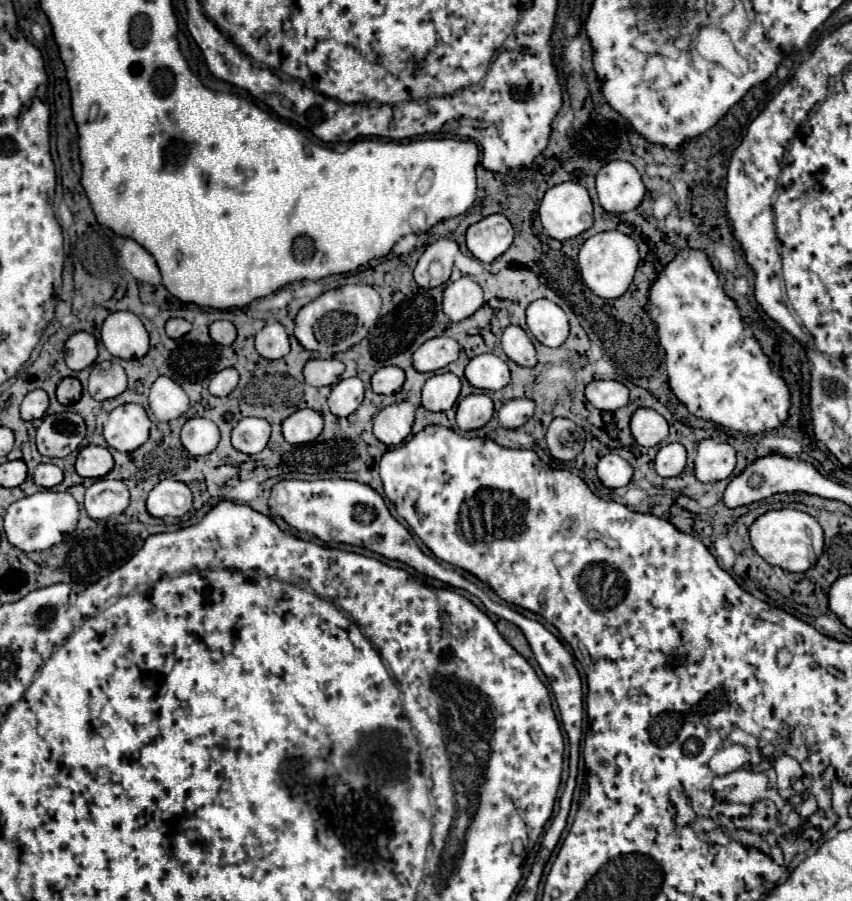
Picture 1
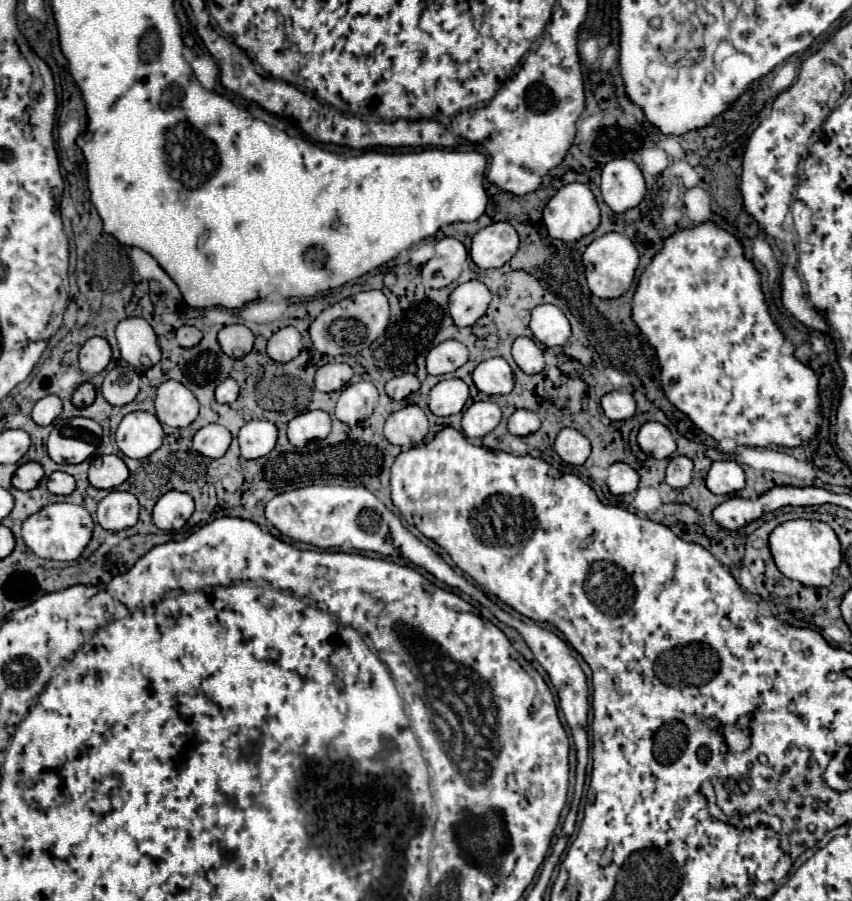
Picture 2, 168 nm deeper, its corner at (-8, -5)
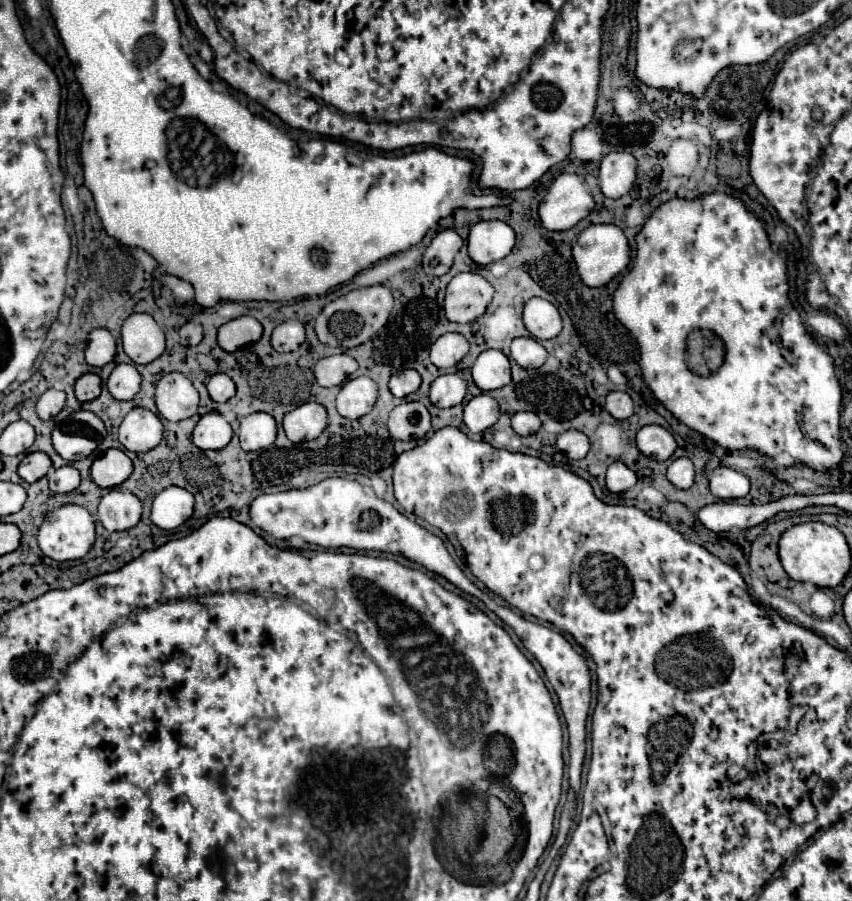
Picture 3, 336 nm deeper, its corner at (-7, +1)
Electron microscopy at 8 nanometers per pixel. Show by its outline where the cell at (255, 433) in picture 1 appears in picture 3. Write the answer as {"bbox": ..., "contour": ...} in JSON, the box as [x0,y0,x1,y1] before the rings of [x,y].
{"bbox":[238,412,276,452],"contour":[[[254,412],[242,420],[238,438],[242,448],[248,452],[268,448],[276,440],[276,422],[270,414]]]}

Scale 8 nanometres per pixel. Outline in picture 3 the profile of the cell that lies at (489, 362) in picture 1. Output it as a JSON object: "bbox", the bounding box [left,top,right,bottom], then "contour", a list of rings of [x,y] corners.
{"bbox":[472,350,510,392],"contour":[[[484,350],[472,366],[472,378],[484,392],[502,388],[510,382],[510,360],[500,350]]]}

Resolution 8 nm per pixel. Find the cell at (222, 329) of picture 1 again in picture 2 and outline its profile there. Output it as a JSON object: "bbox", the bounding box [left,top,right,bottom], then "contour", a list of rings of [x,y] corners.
{"bbox":[219,324,255,358],"contour":[[[241,324],[225,326],[225,328],[221,328],[221,332],[219,332],[221,350],[223,350],[227,356],[233,356],[233,358],[241,358],[241,356],[245,356],[247,352],[251,352],[253,340],[255,340],[253,332],[251,332],[247,326],[241,326]]]}

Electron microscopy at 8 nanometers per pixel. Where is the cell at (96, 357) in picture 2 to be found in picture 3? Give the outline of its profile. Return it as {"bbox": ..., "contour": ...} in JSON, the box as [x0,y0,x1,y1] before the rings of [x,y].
{"bbox":[86,328,116,366],"contour":[[[98,328],[90,332],[88,346],[86,346],[86,362],[90,366],[104,366],[112,362],[116,354],[116,342],[106,328]]]}

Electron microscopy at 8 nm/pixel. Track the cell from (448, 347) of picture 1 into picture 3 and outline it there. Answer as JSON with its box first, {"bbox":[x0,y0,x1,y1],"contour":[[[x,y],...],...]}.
{"bbox":[430,334,468,368],"contour":[[[444,334],[430,348],[430,360],[438,368],[452,368],[468,354],[468,342],[462,334]]]}

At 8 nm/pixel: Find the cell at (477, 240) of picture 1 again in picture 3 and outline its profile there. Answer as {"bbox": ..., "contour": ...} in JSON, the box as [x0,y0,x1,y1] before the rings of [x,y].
{"bbox":[468,220,514,264],"contour":[[[488,220],[478,222],[470,228],[468,236],[468,254],[470,258],[480,264],[492,264],[502,260],[514,248],[514,230],[502,220]]]}

